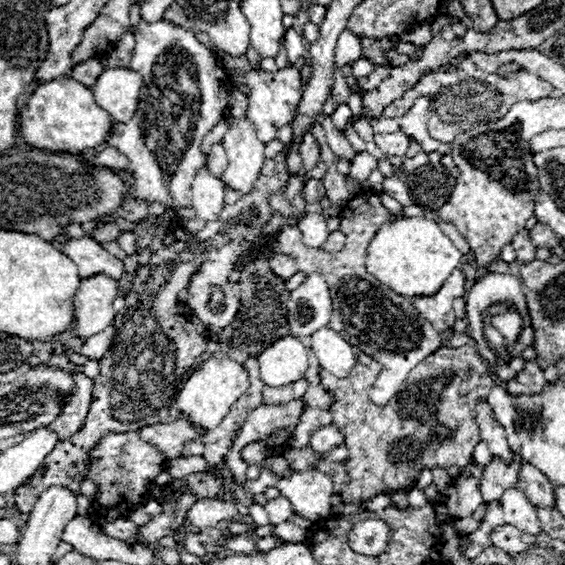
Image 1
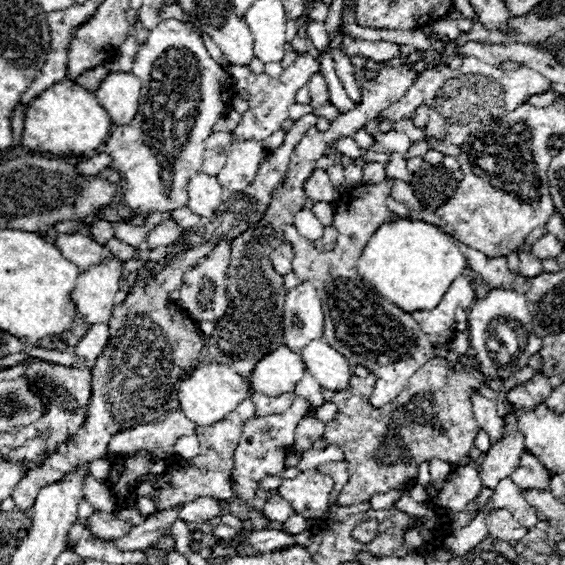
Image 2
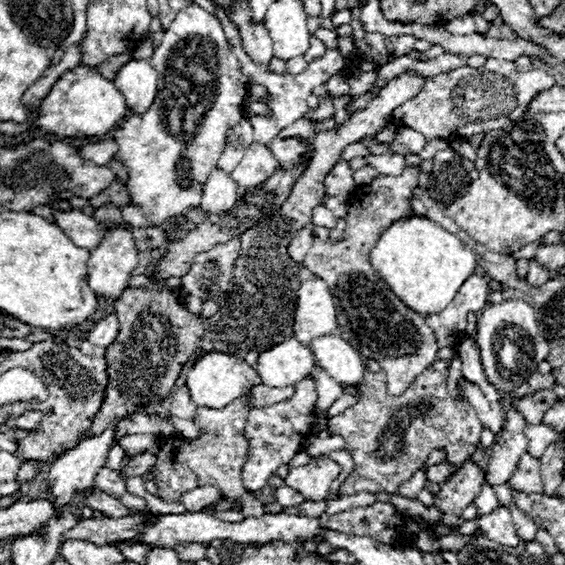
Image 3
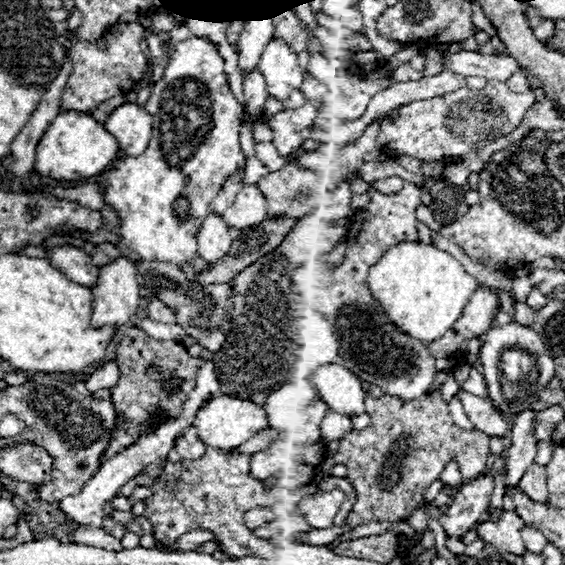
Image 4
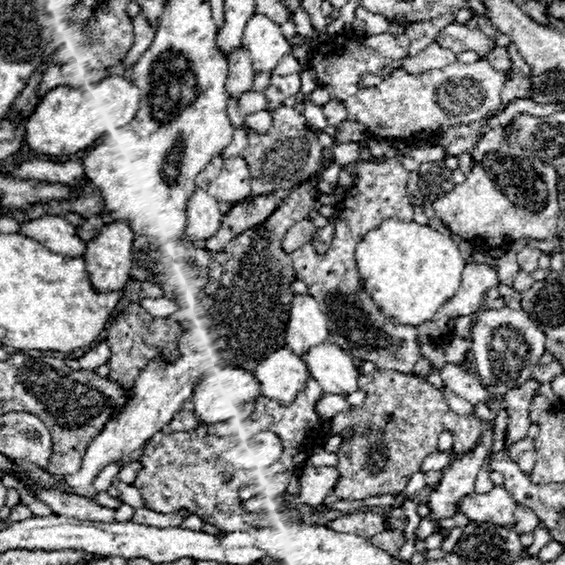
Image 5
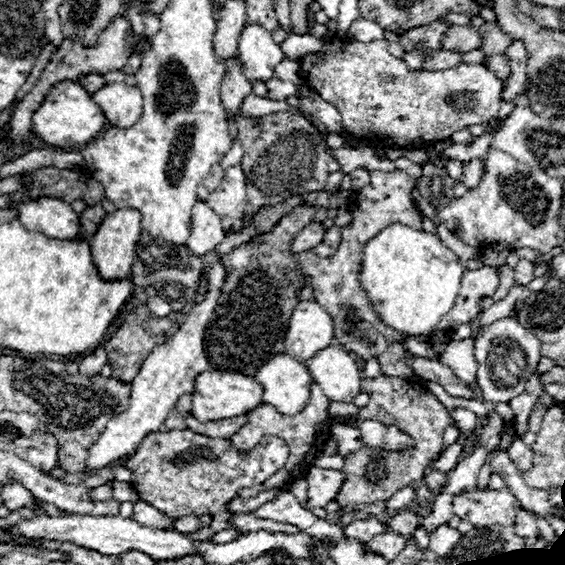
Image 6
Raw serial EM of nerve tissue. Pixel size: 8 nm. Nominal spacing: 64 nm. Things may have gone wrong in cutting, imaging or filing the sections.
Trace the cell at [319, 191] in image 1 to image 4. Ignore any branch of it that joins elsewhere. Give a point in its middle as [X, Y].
[338, 205]

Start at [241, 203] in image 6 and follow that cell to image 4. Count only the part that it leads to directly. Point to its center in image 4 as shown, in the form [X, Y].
[249, 211]

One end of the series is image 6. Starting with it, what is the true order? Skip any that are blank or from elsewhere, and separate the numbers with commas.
6, 5, 4, 3, 2, 1

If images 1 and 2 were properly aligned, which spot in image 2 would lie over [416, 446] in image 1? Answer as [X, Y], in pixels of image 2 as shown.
[413, 447]

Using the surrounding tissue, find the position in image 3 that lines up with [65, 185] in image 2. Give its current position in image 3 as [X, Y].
[76, 168]

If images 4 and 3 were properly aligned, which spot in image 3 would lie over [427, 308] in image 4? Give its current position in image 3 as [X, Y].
[427, 286]

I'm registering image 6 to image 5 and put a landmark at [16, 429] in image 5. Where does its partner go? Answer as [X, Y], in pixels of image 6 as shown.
[16, 430]

